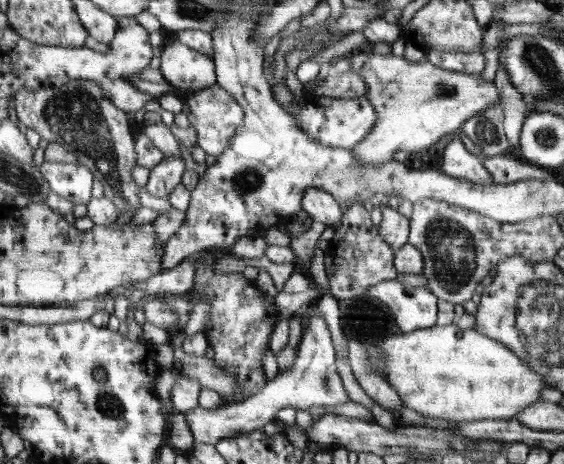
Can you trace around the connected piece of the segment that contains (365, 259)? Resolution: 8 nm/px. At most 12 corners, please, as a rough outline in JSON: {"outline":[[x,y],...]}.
{"outline":[[362,203],[324,251],[329,291],[347,300],[396,280],[394,250]]}

